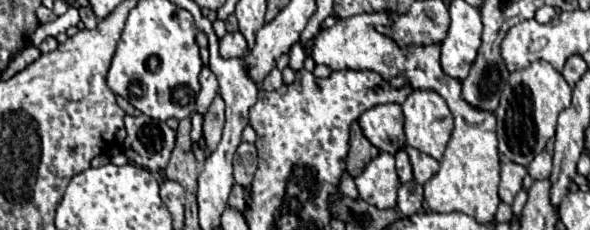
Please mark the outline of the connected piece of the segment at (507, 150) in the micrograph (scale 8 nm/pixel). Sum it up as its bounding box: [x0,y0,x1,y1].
[496,60,572,166]

